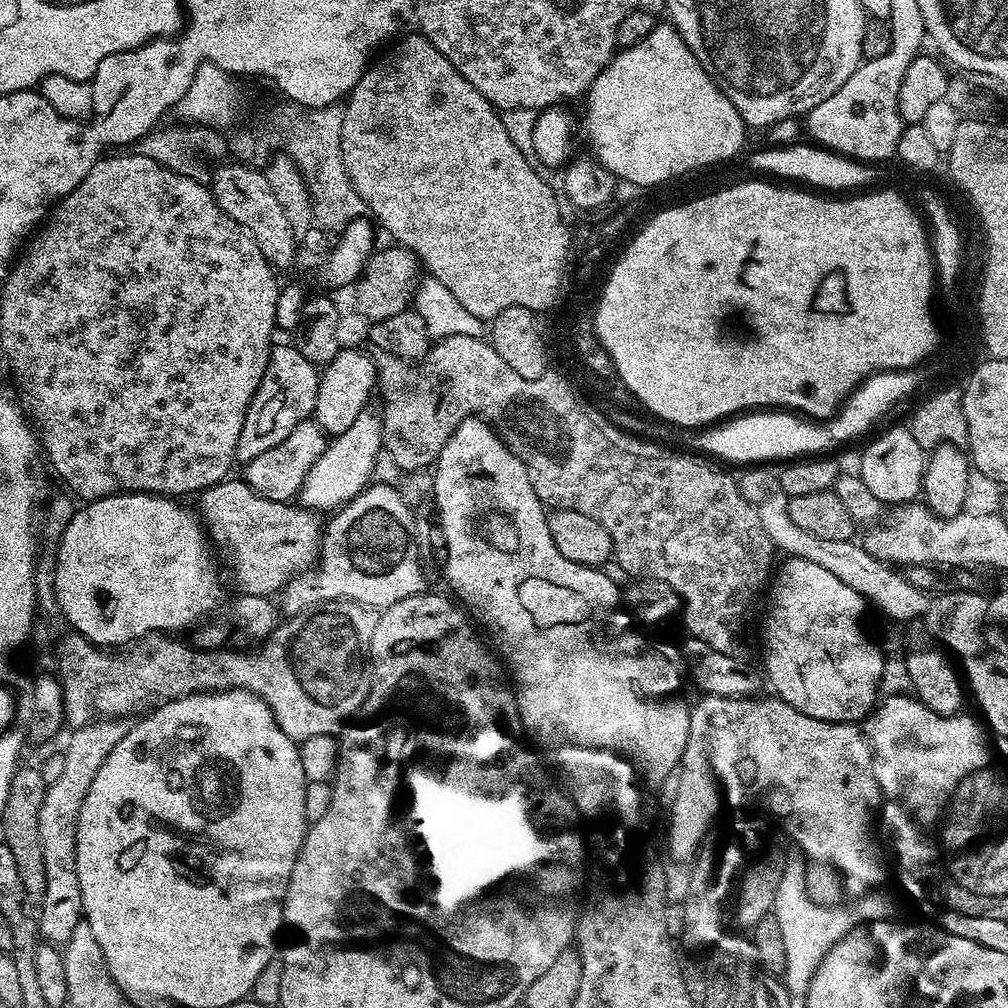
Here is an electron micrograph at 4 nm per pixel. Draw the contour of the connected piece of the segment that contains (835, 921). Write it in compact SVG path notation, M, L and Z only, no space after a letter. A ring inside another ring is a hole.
M803 859L787 861L784 864L784 873L782 882L778 884L778 895L774 898L772 915L775 916L778 926L782 930L782 939L786 946L786 970L783 974L784 989L789 992L793 1001L803 1001L808 995L810 982L822 962L826 958L828 951L835 946L850 930L860 927L862 924L871 924L874 920L886 920L884 915L884 896L875 896L873 891L867 894L860 894L855 897L856 900L849 908L843 906L825 906L817 904L811 894L808 893L808 869Z

